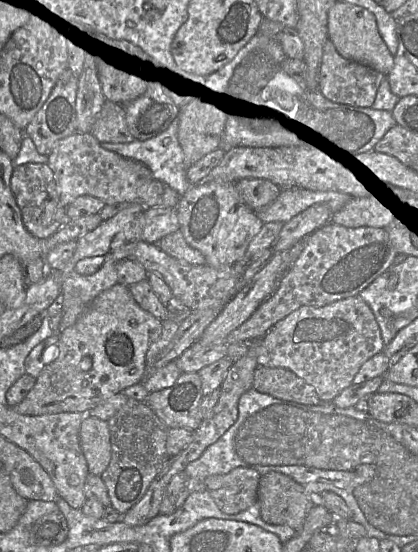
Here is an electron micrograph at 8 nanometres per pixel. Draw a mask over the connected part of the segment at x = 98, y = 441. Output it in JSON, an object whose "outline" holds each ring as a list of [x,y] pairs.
{"outline":[[[86,415],[81,422],[79,440],[89,473],[100,476],[111,460],[110,432],[107,421]]]}

